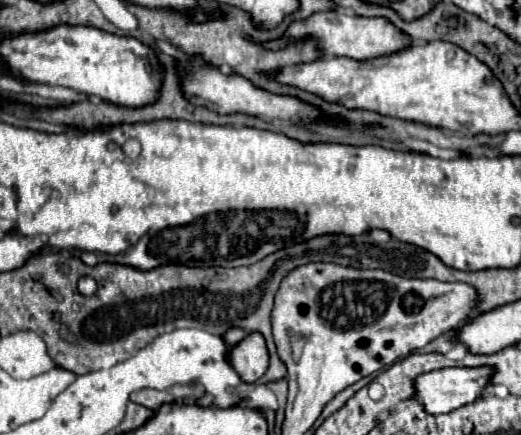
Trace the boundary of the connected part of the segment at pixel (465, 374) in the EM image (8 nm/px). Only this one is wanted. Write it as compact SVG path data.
M450 367L450 369L438 369L430 373L422 373L414 379L414 399L418 399L426 413L438 415L438 413L450 413L458 407L464 407L468 403L474 403L474 399L480 395L480 391L490 383L490 367Z

